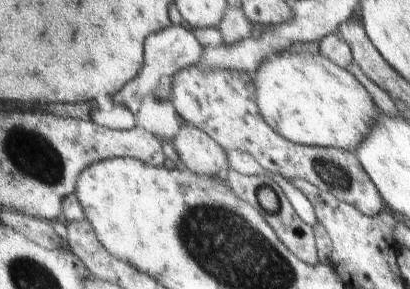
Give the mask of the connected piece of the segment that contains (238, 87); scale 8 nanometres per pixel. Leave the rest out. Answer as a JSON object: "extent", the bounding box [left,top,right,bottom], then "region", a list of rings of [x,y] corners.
{"extent":[171,66,386,216],"region":[[[201,66],[182,69],[172,79],[171,103],[177,111],[177,116],[186,123],[193,124],[208,133],[219,145],[227,151],[242,151],[251,154],[254,159],[267,171],[288,178],[296,177],[309,181],[318,190],[328,190],[345,204],[355,206],[368,216],[377,216],[386,205],[376,182],[369,177],[364,165],[359,161],[355,151],[350,152],[341,148],[324,148],[323,146],[306,146],[296,144],[273,129],[261,113],[256,94],[256,81],[249,69],[237,70],[225,68],[222,70],[206,70]]]}

